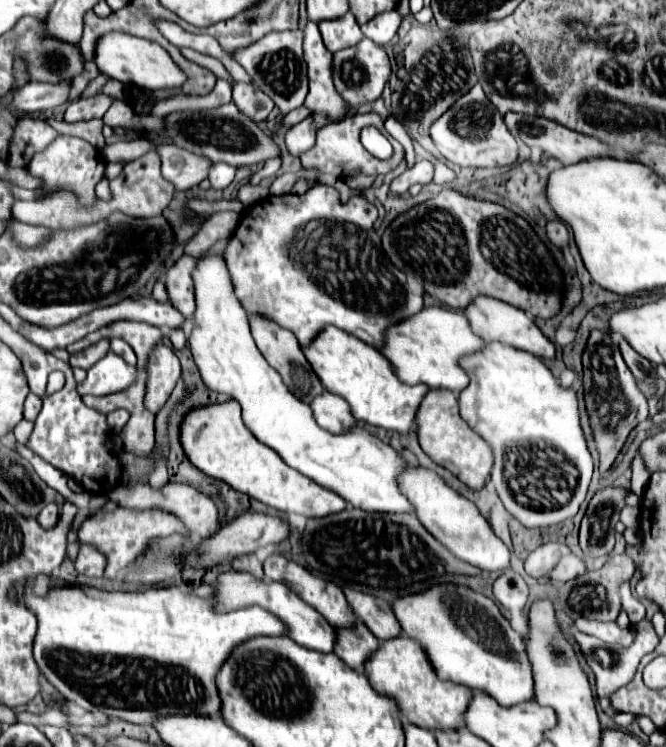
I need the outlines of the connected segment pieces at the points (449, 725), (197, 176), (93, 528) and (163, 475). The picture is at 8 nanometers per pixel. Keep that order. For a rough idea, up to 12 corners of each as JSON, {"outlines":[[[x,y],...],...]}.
{"outlines":[[[414,639],[380,641],[370,685],[402,719],[462,725],[472,691],[440,681]],[[176,145],[160,147],[162,177],[188,191],[212,161]],[[160,509],[98,511],[80,545],[106,557],[116,579],[156,537],[188,533]],[[158,458],[155,470],[149,478],[152,487],[168,482],[169,474],[164,459]]]}

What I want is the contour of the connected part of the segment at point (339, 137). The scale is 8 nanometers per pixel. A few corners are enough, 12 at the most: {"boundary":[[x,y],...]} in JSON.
{"boundary":[[354,113],[316,131],[302,165],[346,177],[390,173],[404,159],[392,139],[390,159],[362,147],[368,125],[384,137],[378,113]]}

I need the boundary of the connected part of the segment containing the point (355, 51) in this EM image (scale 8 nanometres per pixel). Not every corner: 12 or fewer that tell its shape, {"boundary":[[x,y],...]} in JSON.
{"boundary":[[362,39],[334,53],[336,89],[354,109],[380,99],[388,55]]}

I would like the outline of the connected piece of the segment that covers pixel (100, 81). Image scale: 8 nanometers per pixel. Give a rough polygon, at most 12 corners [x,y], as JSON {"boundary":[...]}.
{"boundary":[[104,73],[88,83],[82,97],[94,97],[110,79]]}

